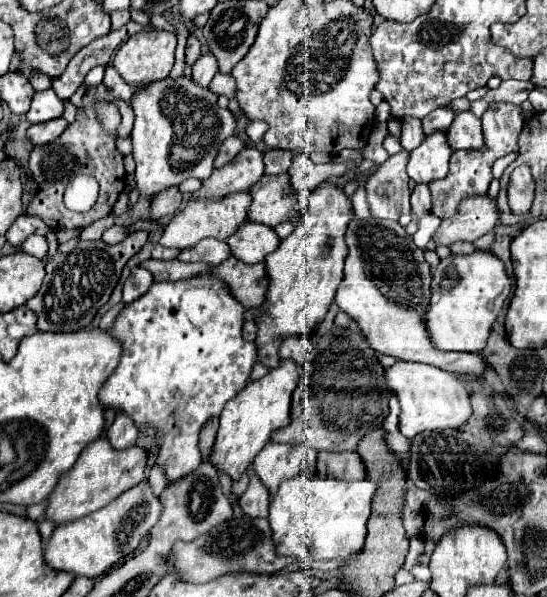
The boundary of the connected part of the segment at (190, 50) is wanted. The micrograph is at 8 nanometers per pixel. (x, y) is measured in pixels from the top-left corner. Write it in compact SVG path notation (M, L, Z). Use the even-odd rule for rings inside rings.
M188 36L188 44L186 44L186 62L192 66L194 60L200 56L200 42L196 36Z

